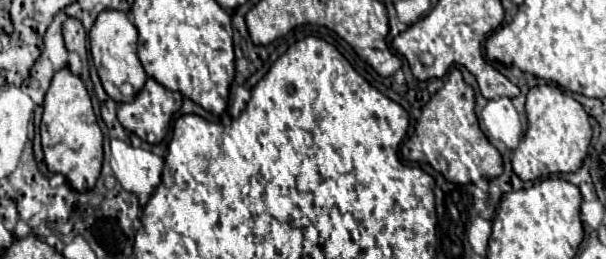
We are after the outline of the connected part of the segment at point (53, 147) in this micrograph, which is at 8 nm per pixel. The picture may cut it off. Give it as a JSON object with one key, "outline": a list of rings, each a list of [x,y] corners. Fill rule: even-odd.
{"outline":[[[67,67],[59,69],[53,75],[51,87],[45,93],[41,141],[43,141],[45,163],[51,173],[63,173],[67,177],[67,183],[73,189],[79,189],[81,193],[95,187],[103,161],[103,133],[97,125],[97,117],[93,113],[91,97],[87,93],[85,83],[81,81],[79,75],[71,73]]]}

